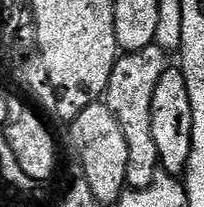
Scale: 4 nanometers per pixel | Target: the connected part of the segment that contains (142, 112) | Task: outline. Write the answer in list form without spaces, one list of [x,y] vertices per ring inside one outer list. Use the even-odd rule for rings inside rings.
[[[153,45],[121,54],[110,73],[106,102],[114,117],[118,117],[118,125],[122,125],[122,133],[126,136],[126,149],[130,149],[130,161],[126,165],[126,184],[135,191],[146,189],[154,180],[156,171],[161,170],[158,145],[154,145],[152,106],[154,88],[158,86],[158,80],[169,65],[170,59],[166,52]]]

